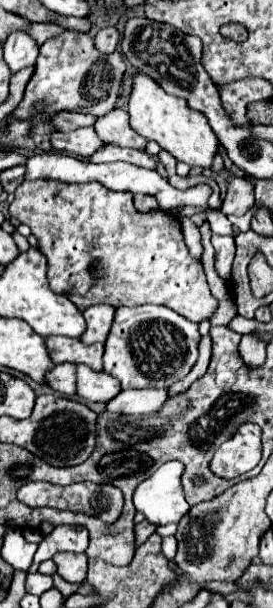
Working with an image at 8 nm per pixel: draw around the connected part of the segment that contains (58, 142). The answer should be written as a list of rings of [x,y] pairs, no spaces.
[[[86,127],[86,129],[78,129],[76,133],[52,133],[50,135],[52,139],[52,147],[56,151],[62,151],[62,153],[74,153],[74,155],[80,155],[84,159],[90,159],[90,155],[94,155],[104,143],[100,141],[100,137],[94,133],[92,127]]]

